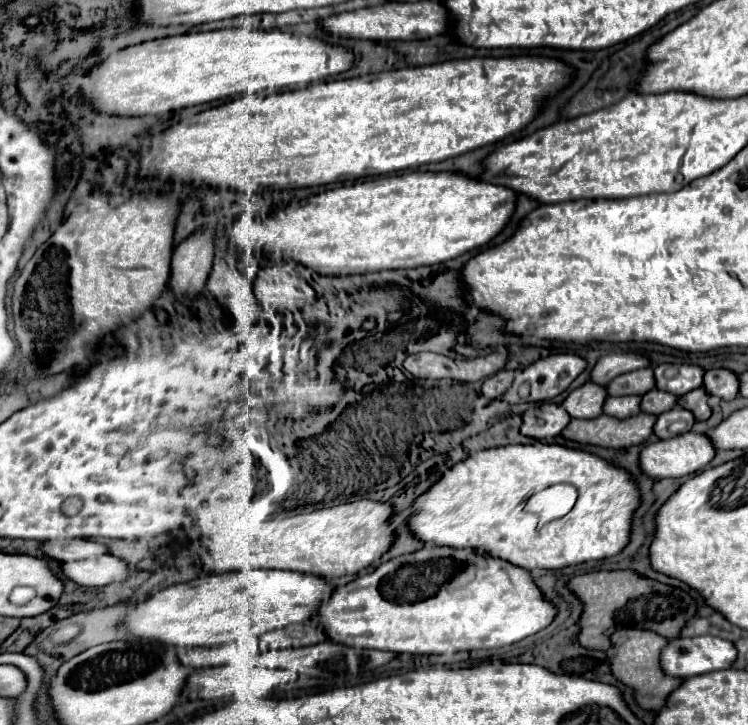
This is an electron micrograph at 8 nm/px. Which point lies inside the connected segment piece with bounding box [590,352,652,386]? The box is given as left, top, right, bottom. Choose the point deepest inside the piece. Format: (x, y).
(611, 365)

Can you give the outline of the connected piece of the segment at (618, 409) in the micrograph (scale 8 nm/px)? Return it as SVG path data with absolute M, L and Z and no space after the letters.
M618 396L618 398L608 398L604 404L604 412L616 418L628 418L632 414L642 412L640 410L640 396Z

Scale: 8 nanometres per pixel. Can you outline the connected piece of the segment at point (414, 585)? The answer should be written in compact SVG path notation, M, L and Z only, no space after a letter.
M426 544L422 550L392 558L380 564L374 572L338 588L328 604L320 606L314 620L324 628L332 642L354 648L378 648L400 654L454 654L462 650L500 648L520 642L550 626L556 614L558 608L544 598L540 586L534 584L528 570L522 570L502 558L494 558L478 548Z

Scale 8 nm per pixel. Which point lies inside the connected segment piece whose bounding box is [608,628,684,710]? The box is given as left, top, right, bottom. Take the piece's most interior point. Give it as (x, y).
(637, 663)

